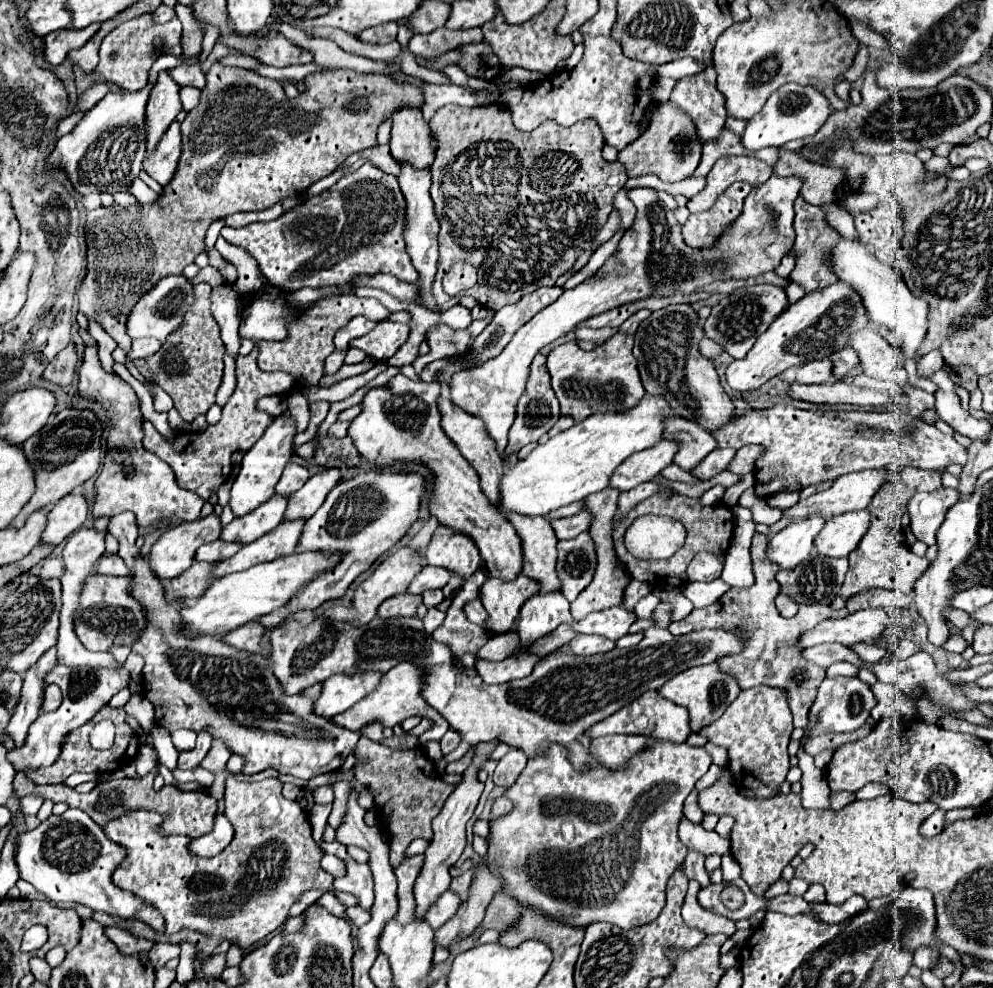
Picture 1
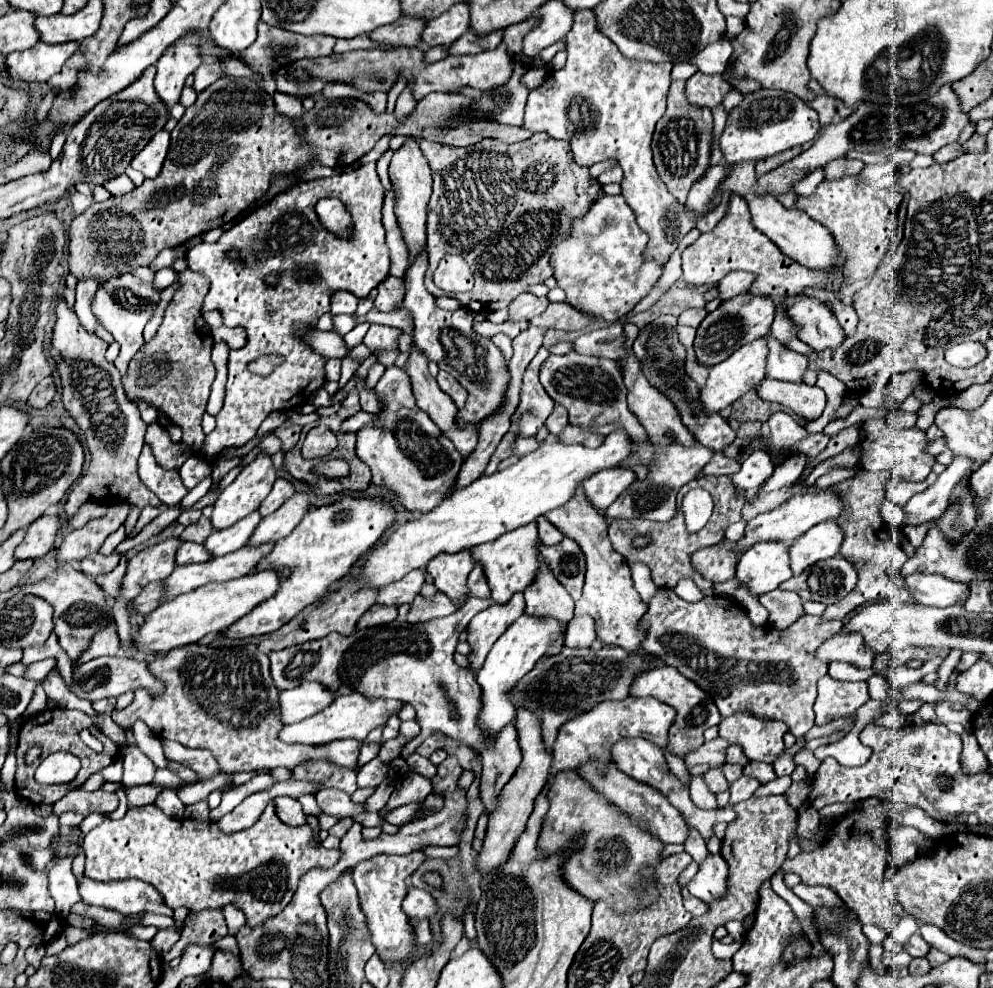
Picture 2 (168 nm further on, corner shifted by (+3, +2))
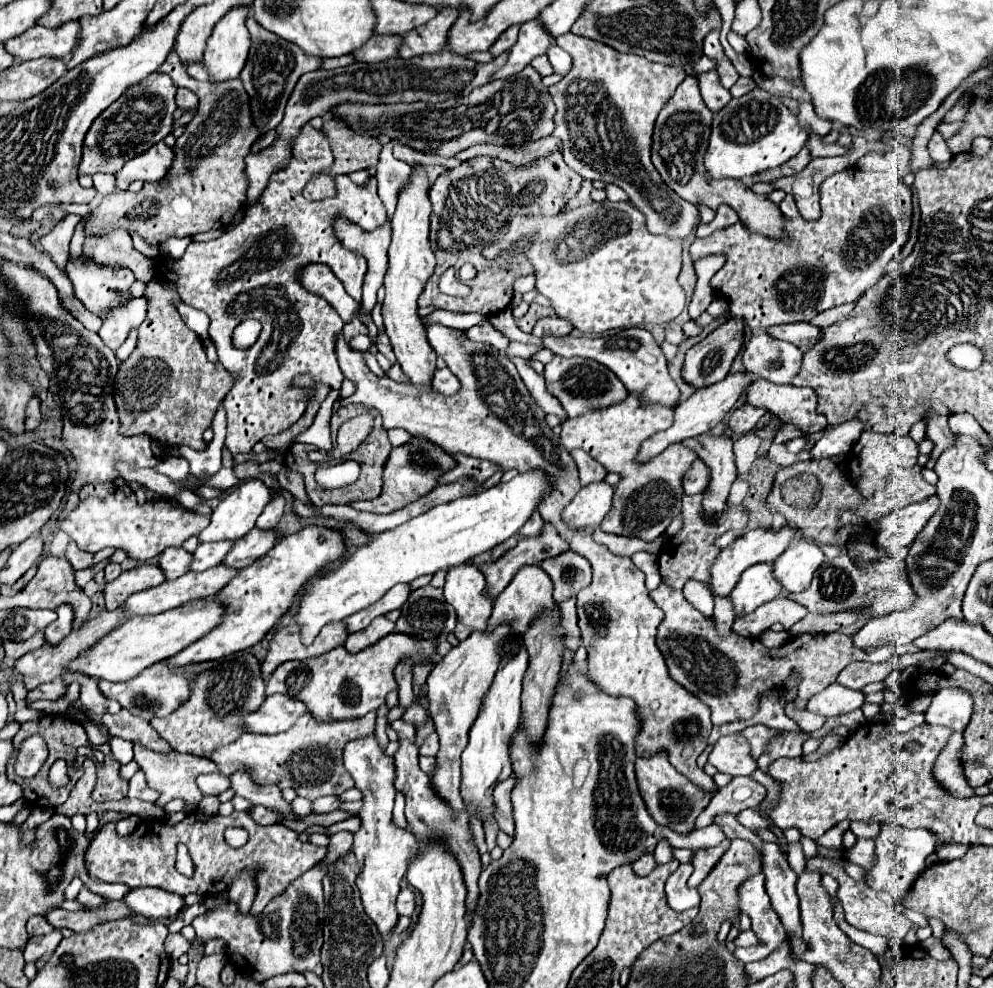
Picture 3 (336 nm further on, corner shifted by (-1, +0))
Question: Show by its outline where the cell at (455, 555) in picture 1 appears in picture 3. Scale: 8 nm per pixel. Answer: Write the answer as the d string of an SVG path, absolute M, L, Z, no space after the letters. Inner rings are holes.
M474 565L452 567L444 585L446 601L456 609L458 621L470 631L484 631L492 615L492 595L486 593L486 579Z

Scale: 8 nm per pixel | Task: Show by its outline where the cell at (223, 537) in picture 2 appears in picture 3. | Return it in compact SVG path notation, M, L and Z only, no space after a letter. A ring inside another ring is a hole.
M218 541L218 543L200 543L198 549L192 553L192 563L190 569L192 571L206 571L210 567L216 567L218 563L222 563L224 555L230 551L230 547L234 545L234 541Z

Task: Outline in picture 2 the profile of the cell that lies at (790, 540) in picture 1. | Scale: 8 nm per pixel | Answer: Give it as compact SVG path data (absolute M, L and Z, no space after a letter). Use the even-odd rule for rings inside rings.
M760 541L748 549L736 567L736 579L746 583L754 595L776 589L782 581L792 577L788 565L790 545L784 541Z

